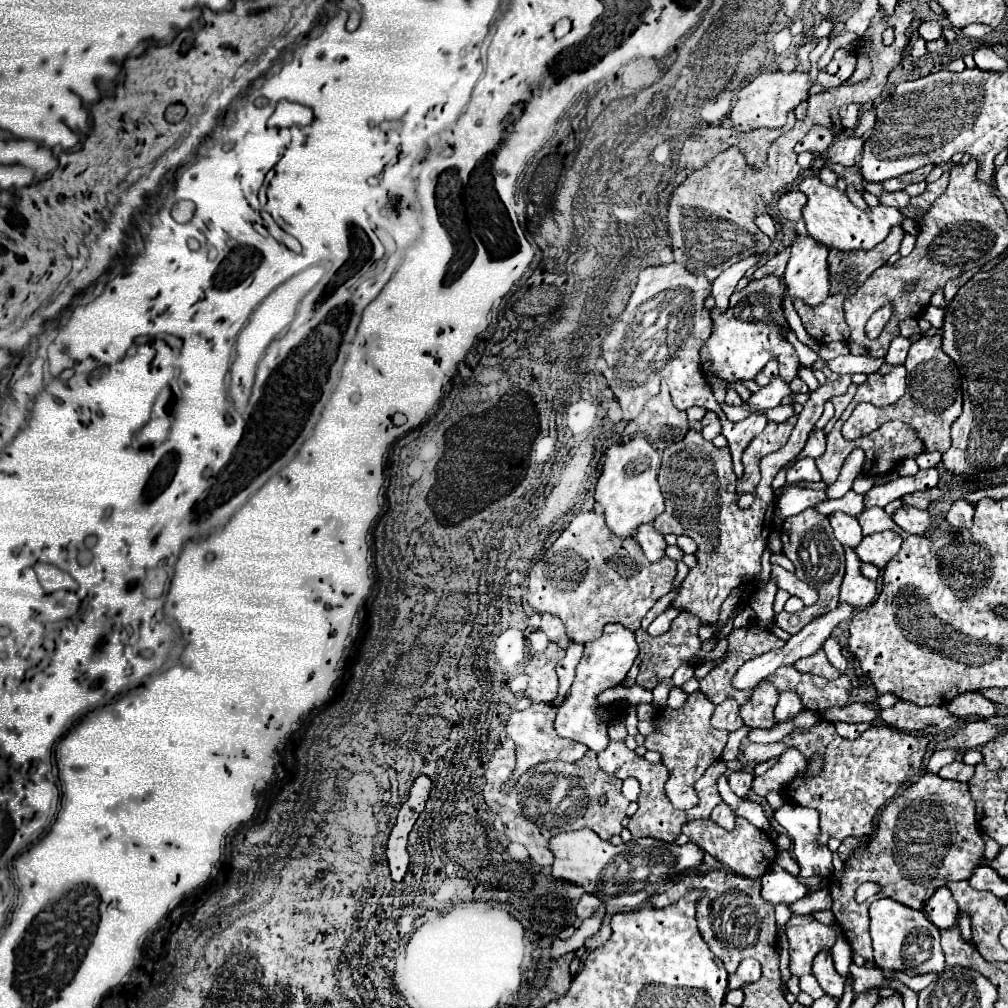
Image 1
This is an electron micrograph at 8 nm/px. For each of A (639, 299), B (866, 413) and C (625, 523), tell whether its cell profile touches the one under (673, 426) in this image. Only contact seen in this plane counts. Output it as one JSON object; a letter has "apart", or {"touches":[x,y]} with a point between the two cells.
{"A":{"touches":[657,395]},"B":"apart","C":{"touches":[647,441]}}

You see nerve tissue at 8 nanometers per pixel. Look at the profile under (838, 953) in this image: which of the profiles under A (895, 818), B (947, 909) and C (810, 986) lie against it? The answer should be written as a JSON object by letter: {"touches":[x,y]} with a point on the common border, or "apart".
{"A":{"touches":[849,942]},"B":"apart","C":"apart"}

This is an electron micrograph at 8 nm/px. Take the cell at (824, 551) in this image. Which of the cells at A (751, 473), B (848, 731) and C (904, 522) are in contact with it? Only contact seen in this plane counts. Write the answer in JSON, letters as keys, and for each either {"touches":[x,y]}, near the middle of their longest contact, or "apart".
{"A":"apart","B":"apart","C":"apart"}

